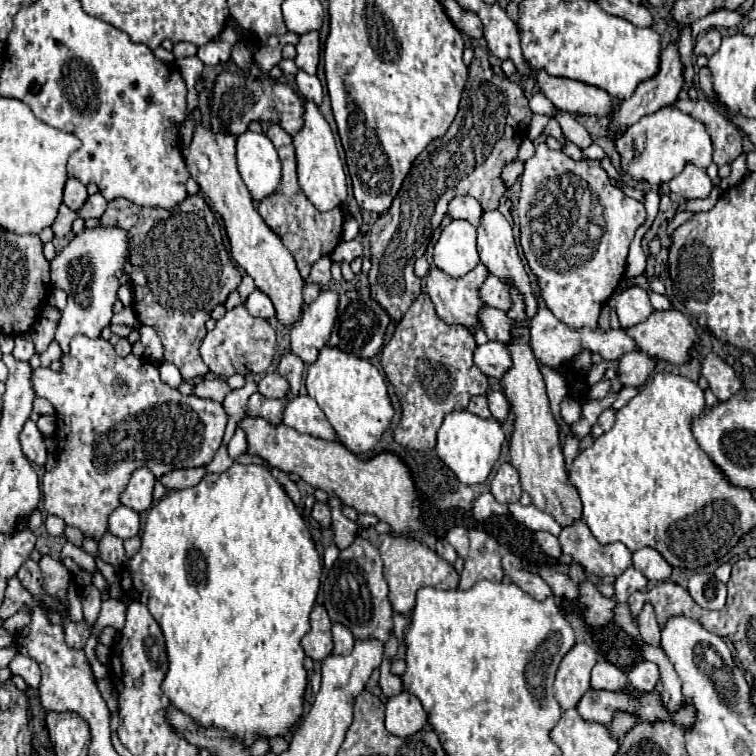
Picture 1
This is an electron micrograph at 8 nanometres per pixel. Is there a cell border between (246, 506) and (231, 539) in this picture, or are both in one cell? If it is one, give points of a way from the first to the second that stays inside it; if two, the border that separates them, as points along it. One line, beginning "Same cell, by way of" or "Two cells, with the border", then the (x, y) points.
Same cell, by way of (231, 521)

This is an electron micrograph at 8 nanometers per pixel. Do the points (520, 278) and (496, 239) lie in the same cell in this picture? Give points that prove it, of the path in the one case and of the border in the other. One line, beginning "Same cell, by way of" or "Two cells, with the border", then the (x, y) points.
Same cell, by way of (517, 272), (500, 252)

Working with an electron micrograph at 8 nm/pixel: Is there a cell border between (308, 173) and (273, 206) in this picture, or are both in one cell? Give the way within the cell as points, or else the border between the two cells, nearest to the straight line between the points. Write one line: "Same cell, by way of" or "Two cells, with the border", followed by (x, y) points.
Two cells, with the border (293, 137), (298, 181), (303, 192), (309, 197), (309, 200), (311, 200), (313, 206), (319, 212), (328, 212), (333, 210), (333, 208), (342, 209)

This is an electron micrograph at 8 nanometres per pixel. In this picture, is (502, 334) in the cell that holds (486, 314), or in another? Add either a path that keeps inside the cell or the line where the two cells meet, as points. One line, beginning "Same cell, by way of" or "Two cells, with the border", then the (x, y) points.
Same cell, by way of (499, 329)

